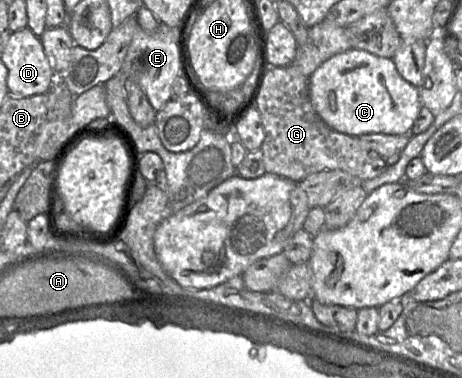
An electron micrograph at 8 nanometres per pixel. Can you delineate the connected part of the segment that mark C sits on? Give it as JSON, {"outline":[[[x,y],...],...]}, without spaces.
{"outline":[[[351,48],[323,62],[309,77],[309,97],[319,117],[350,136],[411,133],[422,107],[418,88],[398,72],[394,61]]]}

